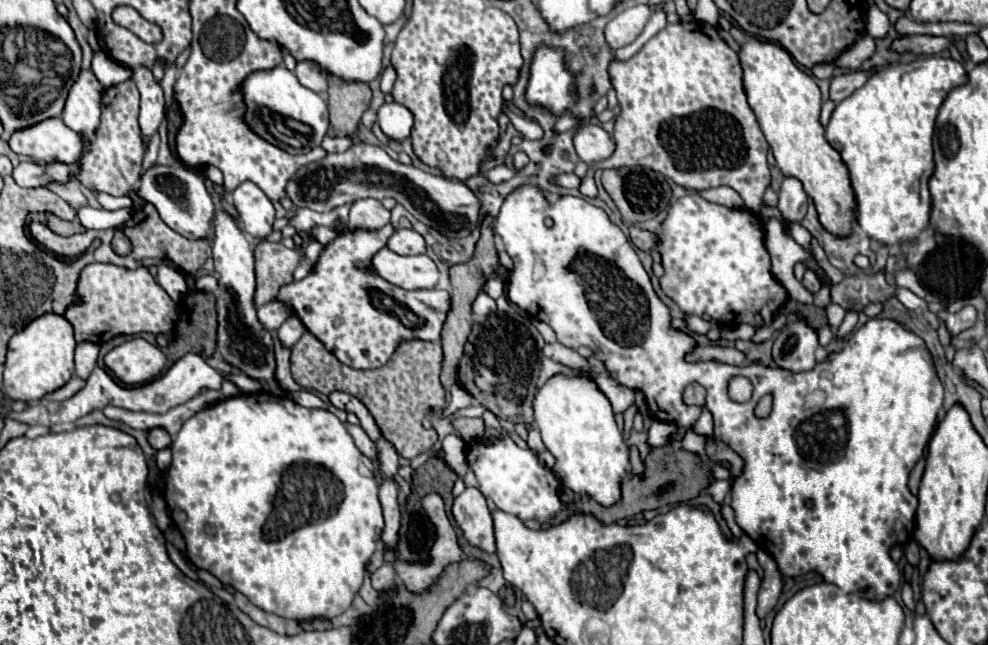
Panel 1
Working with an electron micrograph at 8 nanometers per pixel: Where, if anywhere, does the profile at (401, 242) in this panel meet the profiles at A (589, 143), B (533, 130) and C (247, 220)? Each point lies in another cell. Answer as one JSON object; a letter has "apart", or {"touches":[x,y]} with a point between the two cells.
{"A":"apart","B":"apart","C":"apart"}

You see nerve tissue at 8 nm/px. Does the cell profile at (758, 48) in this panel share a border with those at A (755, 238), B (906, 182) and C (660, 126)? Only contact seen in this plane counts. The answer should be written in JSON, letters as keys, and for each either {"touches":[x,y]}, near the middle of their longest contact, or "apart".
{"A":"apart","B":{"touches":[847,170]},"C":{"touches":[748,103]}}

